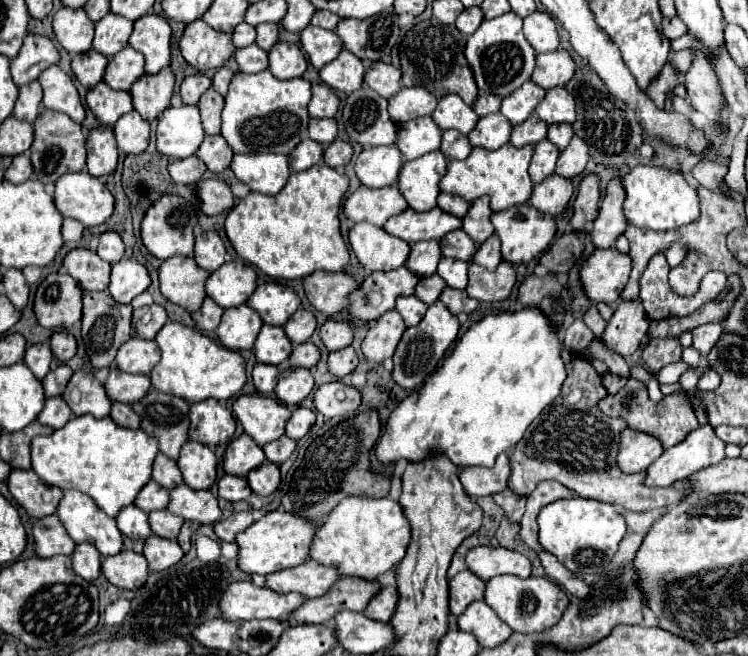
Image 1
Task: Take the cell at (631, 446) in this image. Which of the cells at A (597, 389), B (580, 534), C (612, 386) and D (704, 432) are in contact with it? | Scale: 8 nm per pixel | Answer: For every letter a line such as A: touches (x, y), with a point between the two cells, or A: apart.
A: touches (618, 455)
B: apart
C: apart
D: touches (656, 459)

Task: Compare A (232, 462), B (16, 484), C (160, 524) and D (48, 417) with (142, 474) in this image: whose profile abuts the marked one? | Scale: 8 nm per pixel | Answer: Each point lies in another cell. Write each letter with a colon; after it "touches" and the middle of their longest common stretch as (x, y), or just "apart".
A: apart
B: touches (43, 480)
C: apart
D: touches (64, 425)

